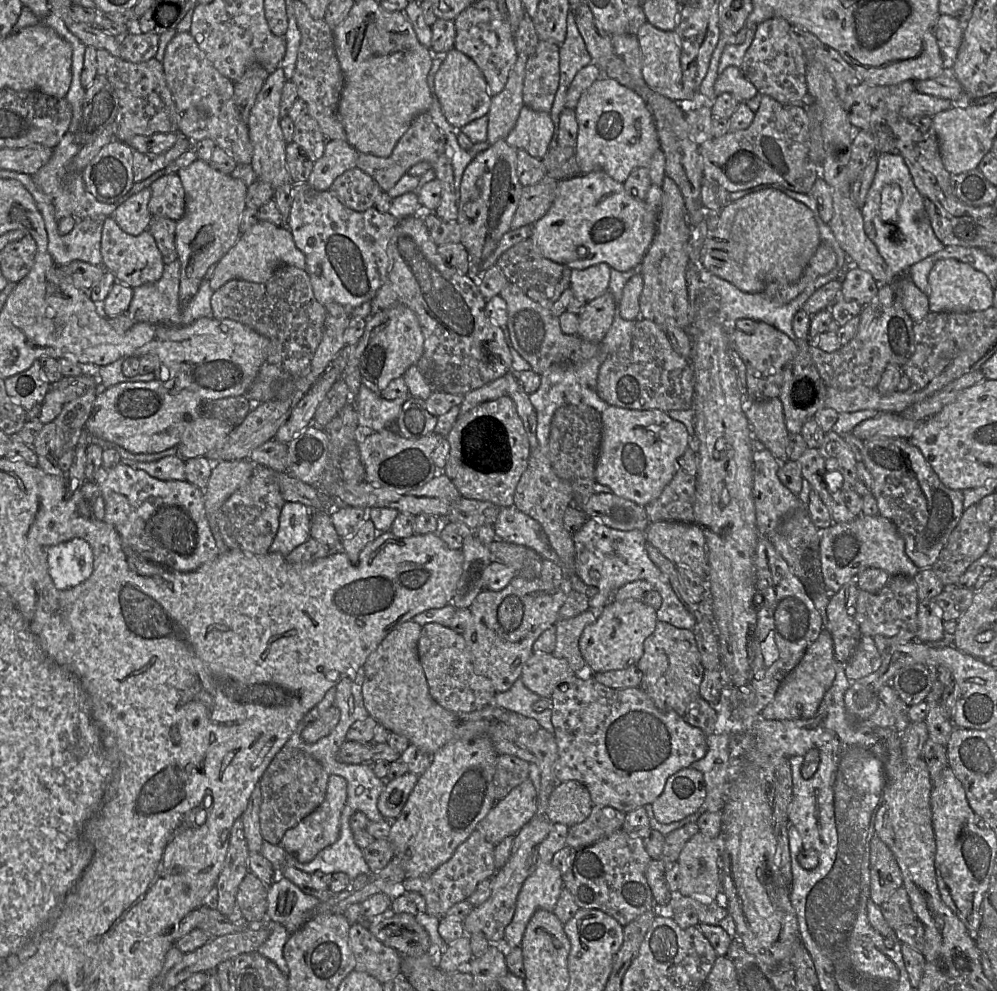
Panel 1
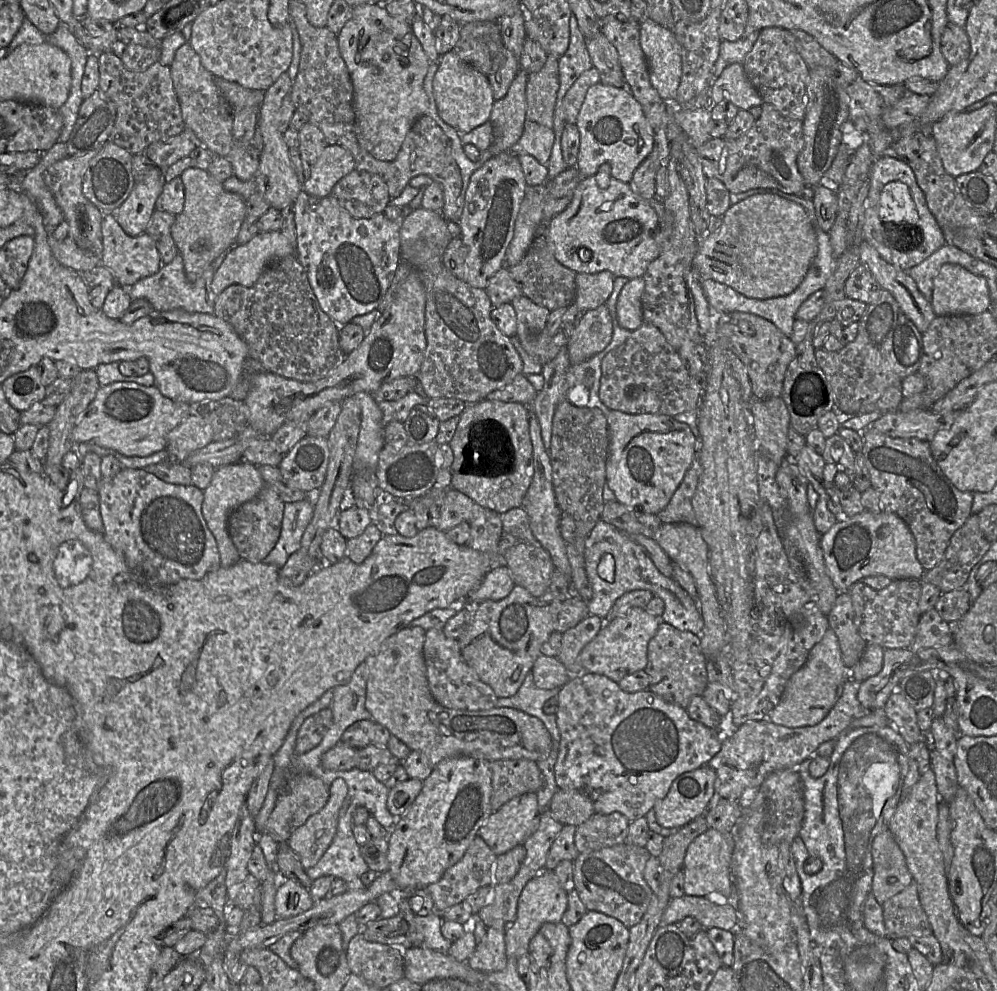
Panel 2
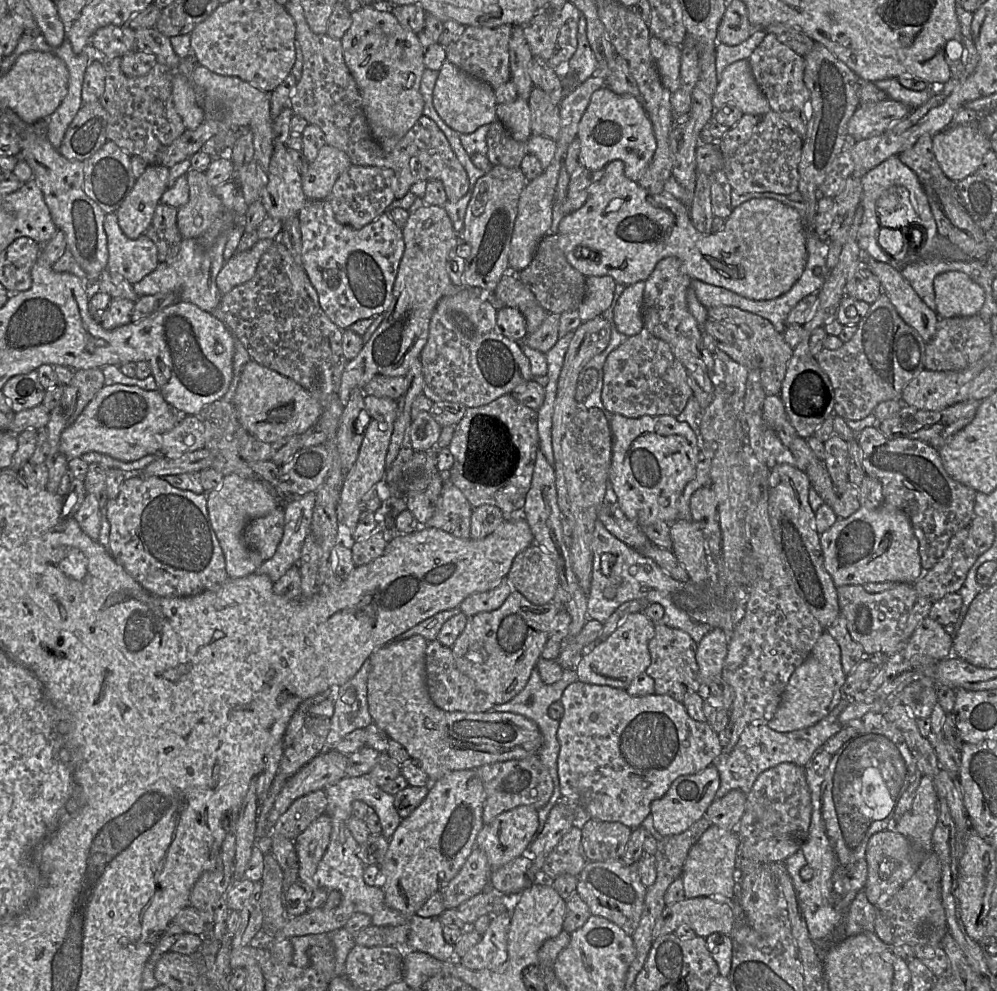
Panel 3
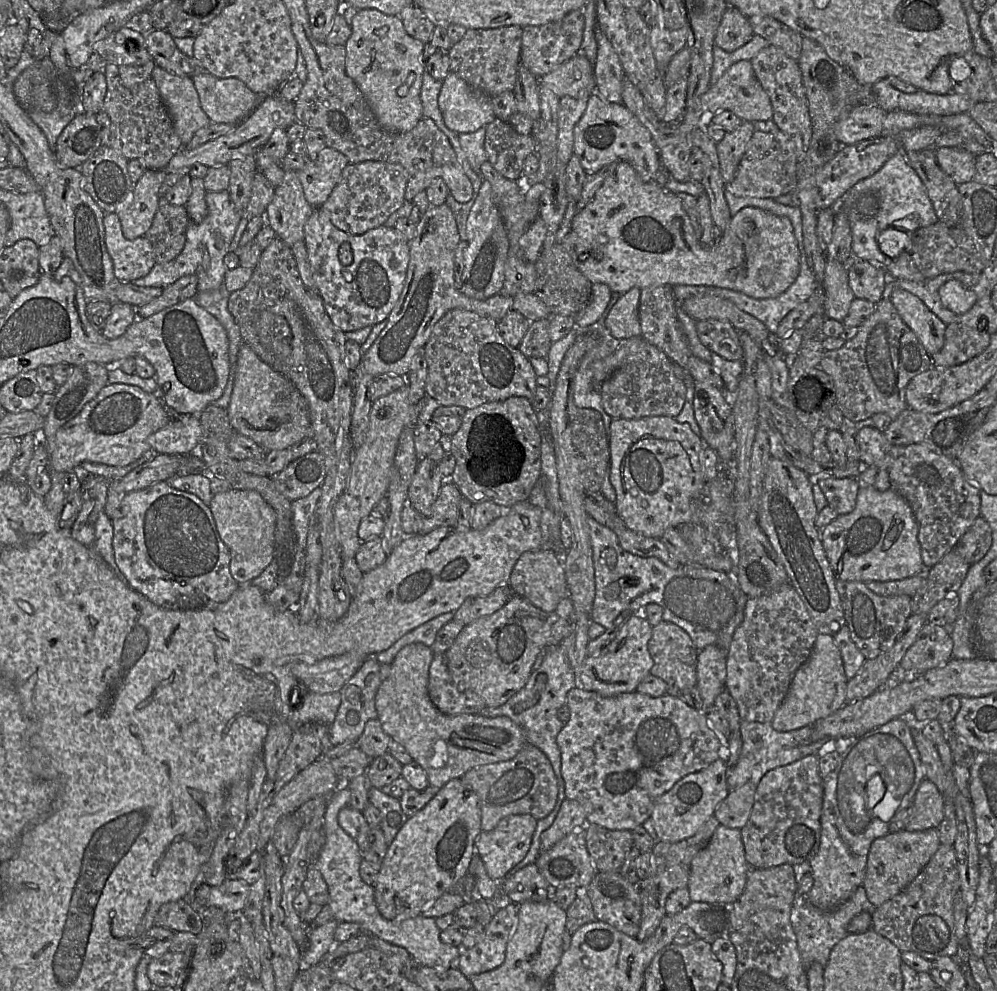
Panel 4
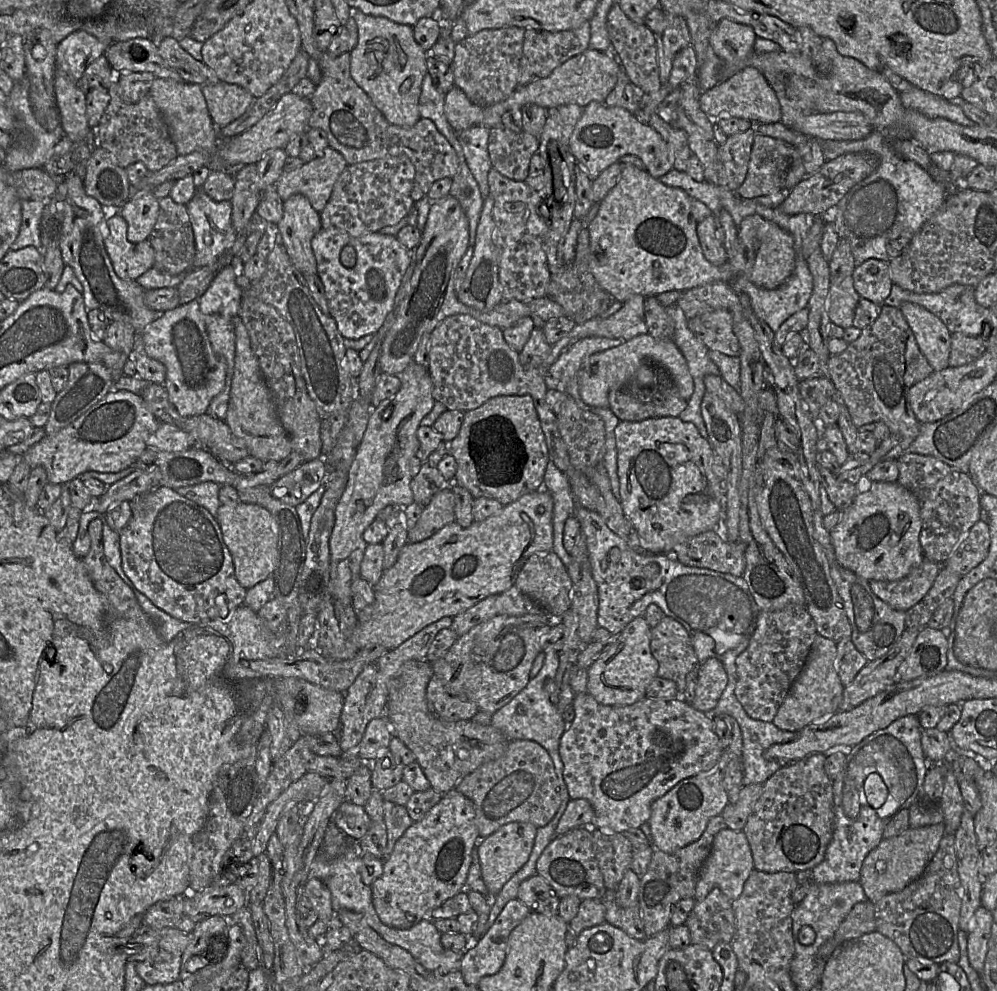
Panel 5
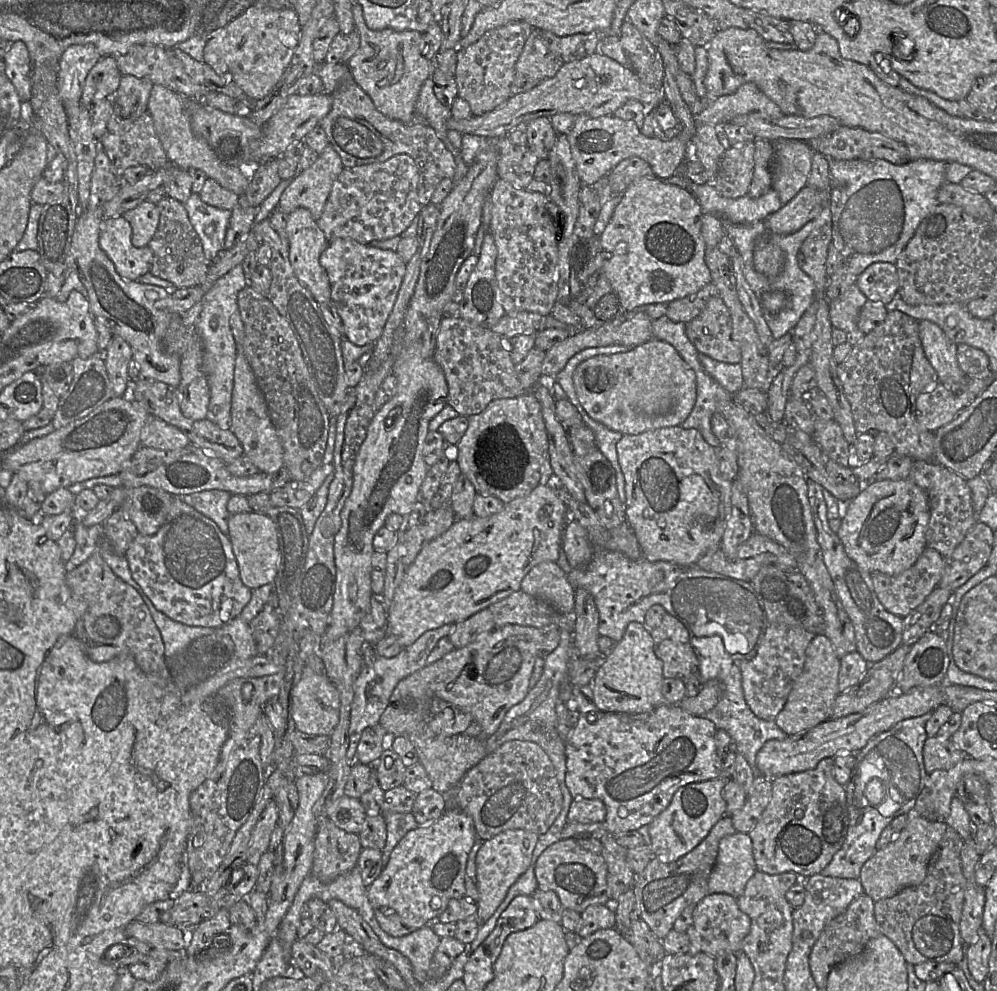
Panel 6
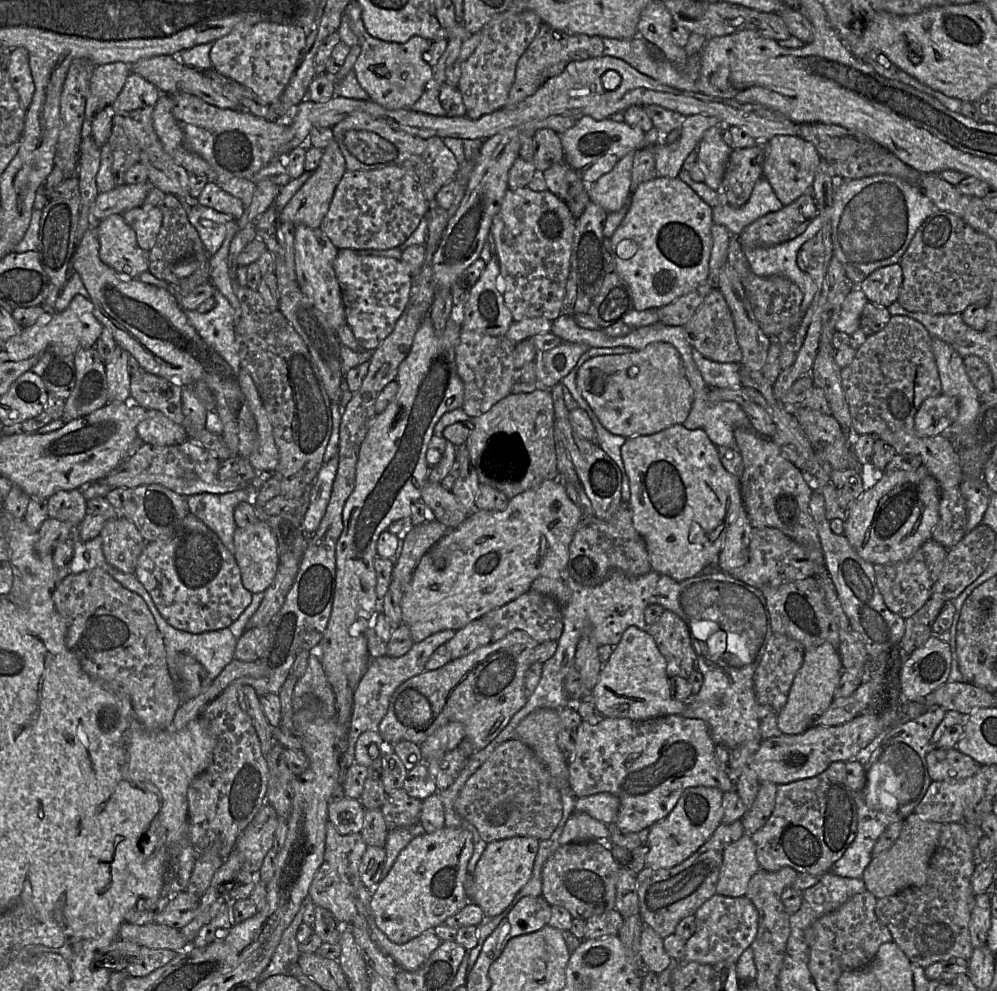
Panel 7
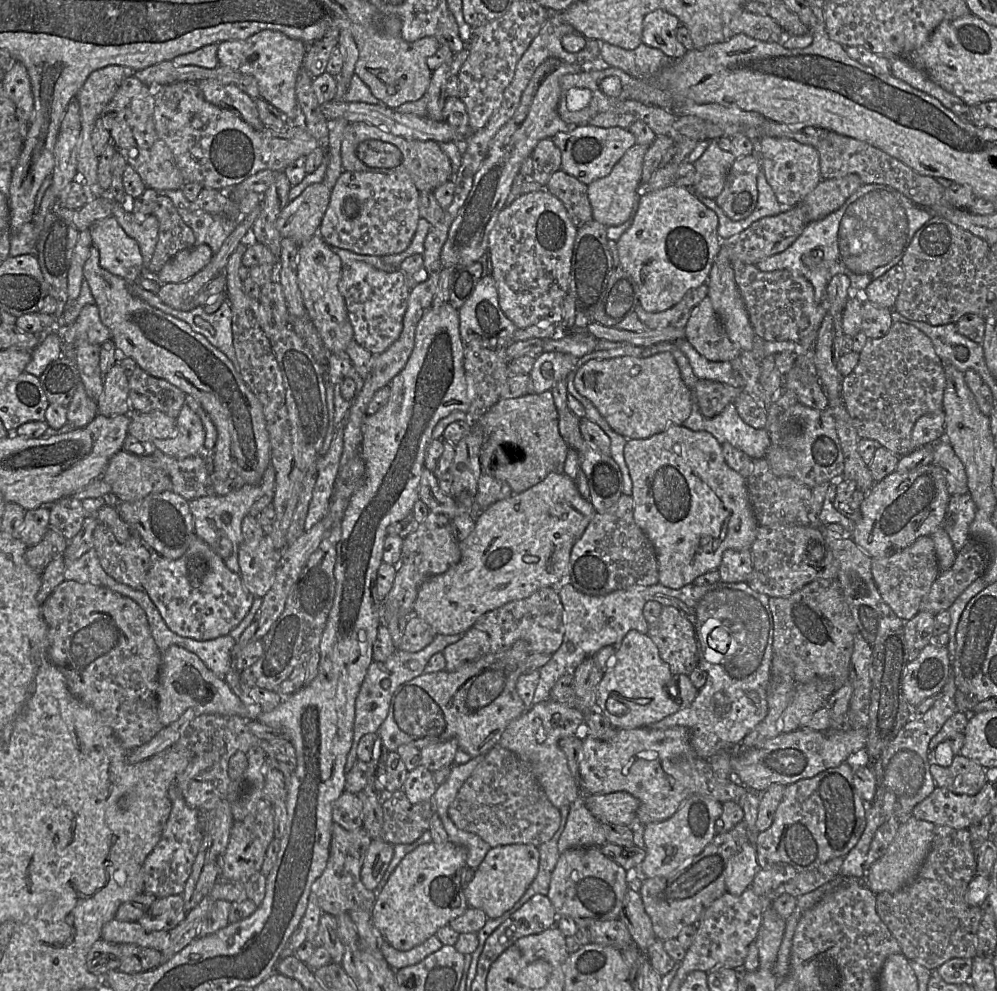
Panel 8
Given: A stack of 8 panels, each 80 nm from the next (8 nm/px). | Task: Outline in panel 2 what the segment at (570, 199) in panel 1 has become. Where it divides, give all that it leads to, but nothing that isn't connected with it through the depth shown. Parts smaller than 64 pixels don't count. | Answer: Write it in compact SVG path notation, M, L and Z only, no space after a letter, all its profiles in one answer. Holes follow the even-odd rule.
M604 163L595 175L585 177L577 185L569 205L549 221L545 237L557 261L576 273L609 271L615 277L631 280L643 277L649 264L660 255L672 229L672 216L666 212L661 199L641 198L628 183L613 178L610 165Z

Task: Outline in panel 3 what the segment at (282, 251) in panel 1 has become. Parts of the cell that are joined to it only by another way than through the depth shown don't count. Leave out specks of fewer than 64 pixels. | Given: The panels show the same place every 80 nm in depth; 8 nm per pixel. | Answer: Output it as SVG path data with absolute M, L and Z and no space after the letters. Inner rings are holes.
M259 239L251 249L236 252L224 264L216 277L217 287L222 295L252 279L262 255L274 240Z

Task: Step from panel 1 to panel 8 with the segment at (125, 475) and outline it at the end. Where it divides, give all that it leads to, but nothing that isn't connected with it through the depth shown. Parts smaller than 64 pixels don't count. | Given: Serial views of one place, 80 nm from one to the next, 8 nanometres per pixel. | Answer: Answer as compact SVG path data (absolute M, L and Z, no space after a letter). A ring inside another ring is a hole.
M196 534L193 535L184 555L176 560L152 552L152 564L143 583L143 589L148 593L170 630L198 641L228 635L244 619L255 598L244 588L241 576L230 571L222 558Z

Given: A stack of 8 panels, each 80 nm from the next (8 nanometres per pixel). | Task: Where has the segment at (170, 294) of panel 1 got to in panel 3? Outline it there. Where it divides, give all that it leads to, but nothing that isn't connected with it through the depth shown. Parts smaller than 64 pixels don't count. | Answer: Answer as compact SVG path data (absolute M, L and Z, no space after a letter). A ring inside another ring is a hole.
M230 231L221 234L213 244L206 245L196 238L183 239L180 250L170 261L159 263L154 271L133 284L139 297L158 293L177 292L179 301L190 302L206 312L212 312L223 296L216 284L216 277L224 266L223 251Z

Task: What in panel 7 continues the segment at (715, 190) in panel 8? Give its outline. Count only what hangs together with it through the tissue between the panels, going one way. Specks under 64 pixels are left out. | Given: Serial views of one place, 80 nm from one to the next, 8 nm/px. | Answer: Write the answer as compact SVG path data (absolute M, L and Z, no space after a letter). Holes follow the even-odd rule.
M711 127L697 144L699 152L696 162L704 172L704 183L712 190L720 187L732 151L722 139L721 128L724 127Z

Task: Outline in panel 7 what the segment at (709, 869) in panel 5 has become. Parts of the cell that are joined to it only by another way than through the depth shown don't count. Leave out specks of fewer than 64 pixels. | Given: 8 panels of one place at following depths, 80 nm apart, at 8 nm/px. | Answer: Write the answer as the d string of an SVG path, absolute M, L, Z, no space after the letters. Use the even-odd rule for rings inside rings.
M744 834L723 852L716 894L728 897L744 896L750 879L760 869L751 835Z

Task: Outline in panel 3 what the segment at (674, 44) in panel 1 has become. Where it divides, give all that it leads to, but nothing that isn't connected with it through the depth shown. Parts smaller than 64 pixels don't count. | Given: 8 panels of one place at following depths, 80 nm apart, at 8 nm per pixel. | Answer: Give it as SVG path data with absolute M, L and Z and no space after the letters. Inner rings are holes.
M651 36L650 50L663 86L671 93L675 92L680 84L680 46L664 43Z

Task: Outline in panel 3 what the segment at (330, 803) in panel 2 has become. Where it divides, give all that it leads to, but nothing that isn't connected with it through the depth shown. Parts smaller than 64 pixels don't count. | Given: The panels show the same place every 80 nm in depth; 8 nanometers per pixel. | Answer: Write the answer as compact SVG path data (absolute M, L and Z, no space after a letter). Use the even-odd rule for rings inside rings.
M324 813L294 840L299 864L298 880L309 891L318 887L313 877L329 845L331 830L331 819Z

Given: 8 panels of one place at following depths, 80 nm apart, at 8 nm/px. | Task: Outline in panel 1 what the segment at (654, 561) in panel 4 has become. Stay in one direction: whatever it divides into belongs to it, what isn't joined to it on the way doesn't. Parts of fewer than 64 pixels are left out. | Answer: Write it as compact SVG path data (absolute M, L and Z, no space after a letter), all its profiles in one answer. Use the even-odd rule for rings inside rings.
M588 518L586 523L572 534L572 539L576 550L576 574L586 585L598 588L598 593L589 599L589 609L598 613L613 600L613 595L622 586L636 580L646 580L662 597L662 605L657 610L657 620L692 631L693 616L675 594L668 577L648 556L645 531L617 530L604 525L597 519Z

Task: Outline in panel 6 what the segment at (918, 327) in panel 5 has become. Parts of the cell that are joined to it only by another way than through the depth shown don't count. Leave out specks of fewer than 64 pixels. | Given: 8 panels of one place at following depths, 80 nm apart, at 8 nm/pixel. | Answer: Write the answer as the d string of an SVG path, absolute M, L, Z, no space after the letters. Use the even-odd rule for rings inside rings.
M918 321L919 336L925 356L936 371L940 383L957 391L966 384L966 374L957 361L957 345L935 323Z

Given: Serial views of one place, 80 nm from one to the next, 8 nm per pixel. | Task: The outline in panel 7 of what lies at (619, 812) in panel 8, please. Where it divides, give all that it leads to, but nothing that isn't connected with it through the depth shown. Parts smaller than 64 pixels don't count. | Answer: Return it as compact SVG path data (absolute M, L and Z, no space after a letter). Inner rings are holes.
M610 793L576 798L574 811L583 812L606 824L614 825L620 806L619 799Z

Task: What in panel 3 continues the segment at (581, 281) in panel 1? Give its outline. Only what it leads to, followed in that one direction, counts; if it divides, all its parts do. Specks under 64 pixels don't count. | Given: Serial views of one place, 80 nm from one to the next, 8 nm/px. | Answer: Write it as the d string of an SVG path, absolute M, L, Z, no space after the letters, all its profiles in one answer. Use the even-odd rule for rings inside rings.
M608 275L586 277L586 294L578 307L581 322L604 314L612 303L616 284Z

